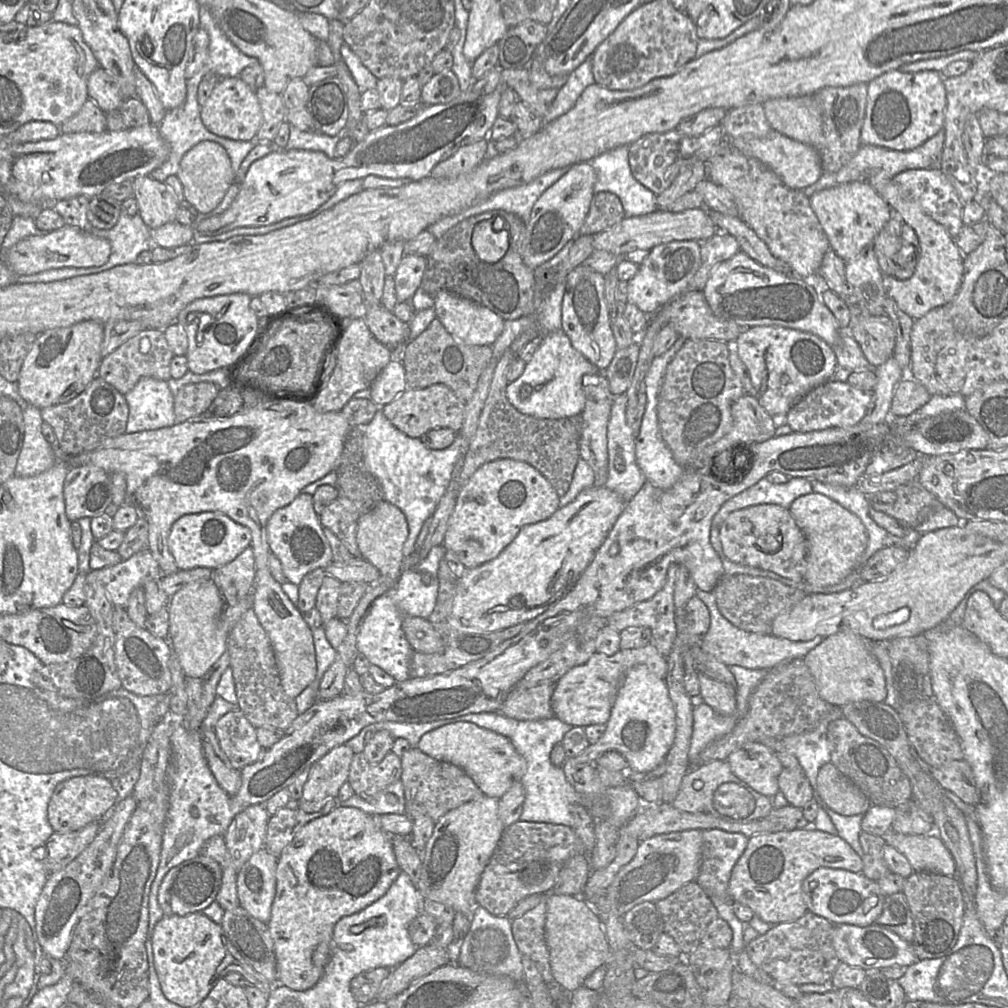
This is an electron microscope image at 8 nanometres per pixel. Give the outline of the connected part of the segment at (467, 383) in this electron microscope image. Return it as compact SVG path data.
M435 318L414 340L402 348L392 348L404 369L407 390L423 389L434 384L450 388L464 403L472 397L479 377L493 357L491 346L473 346L463 343L450 334Z

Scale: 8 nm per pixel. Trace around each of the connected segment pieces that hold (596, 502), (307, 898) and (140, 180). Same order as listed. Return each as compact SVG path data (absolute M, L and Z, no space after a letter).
M592 486L580 492L572 502L559 508L548 519L523 527L496 558L478 567L466 569L458 578L450 614L452 627L458 631L475 633L497 632L517 624L527 623L551 609L574 588L626 503L617 493L608 488Z
M335 807L327 815L304 825L278 857L276 892L268 930L274 944L277 982L292 990L305 991L321 978L330 956L333 929L337 921L366 908L381 898L401 873L392 838L378 825L377 817L354 807Z
M147 175L134 178L132 183L139 215L151 230L175 221L181 204L164 182Z

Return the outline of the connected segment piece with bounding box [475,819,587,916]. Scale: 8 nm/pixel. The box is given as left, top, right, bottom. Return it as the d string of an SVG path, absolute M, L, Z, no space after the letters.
M519 819L504 829L497 847L481 875L475 894L477 904L486 908L493 915L506 916L525 897L532 894L548 894L566 861L578 854L587 853L572 827Z

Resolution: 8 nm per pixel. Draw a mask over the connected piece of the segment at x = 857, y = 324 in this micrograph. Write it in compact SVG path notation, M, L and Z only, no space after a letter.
M885 314L859 315L854 318L848 331L861 347L872 368L893 356L896 335L892 321Z

